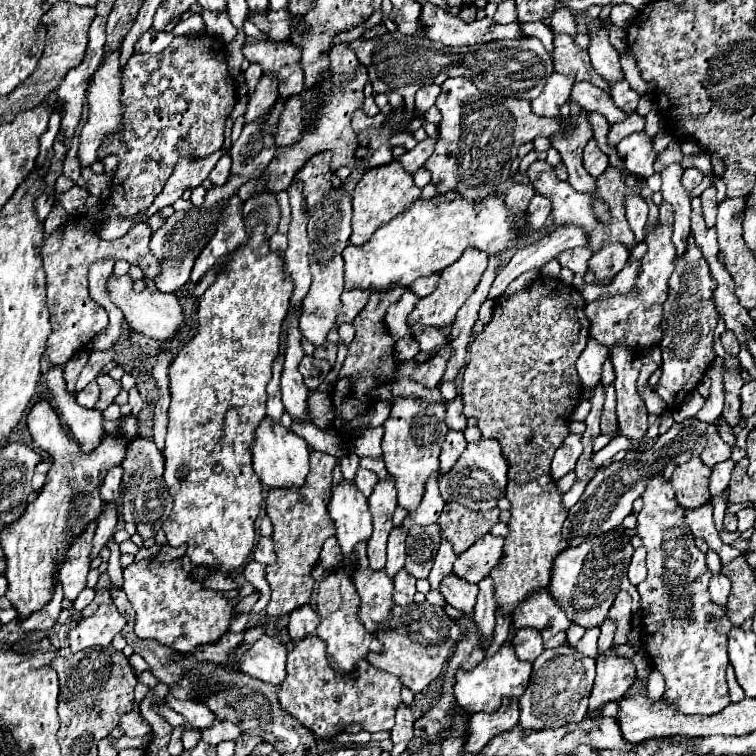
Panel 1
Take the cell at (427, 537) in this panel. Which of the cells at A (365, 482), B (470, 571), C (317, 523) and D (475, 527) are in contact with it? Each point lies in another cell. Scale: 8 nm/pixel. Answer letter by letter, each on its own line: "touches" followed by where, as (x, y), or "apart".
A: apart
B: apart
C: apart
D: touches (439, 527)

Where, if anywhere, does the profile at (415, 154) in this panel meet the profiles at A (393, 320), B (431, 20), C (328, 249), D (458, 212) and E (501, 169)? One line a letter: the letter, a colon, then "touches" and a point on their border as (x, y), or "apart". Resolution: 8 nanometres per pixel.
A: apart
B: apart
C: apart
D: apart
E: touches (431, 154)

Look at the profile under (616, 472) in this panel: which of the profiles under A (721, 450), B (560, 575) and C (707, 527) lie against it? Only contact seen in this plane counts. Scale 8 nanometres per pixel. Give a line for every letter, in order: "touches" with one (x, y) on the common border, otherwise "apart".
A: touches (707, 440)
B: touches (594, 537)
C: apart

